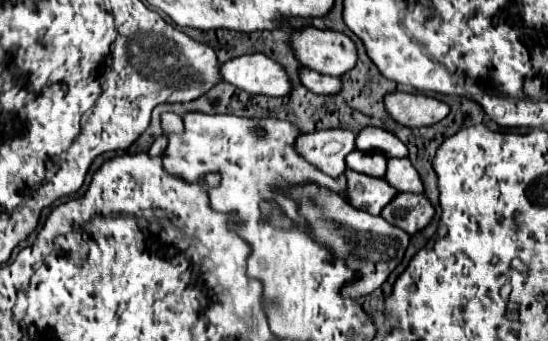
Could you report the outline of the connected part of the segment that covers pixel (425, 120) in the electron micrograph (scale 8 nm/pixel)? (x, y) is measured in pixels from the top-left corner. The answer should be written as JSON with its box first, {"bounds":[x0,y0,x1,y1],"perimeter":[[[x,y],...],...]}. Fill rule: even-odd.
{"bounds":[385,93,449,127],"perimeter":[[[389,93],[385,107],[397,123],[407,127],[435,125],[449,113],[447,103],[421,93]]]}

